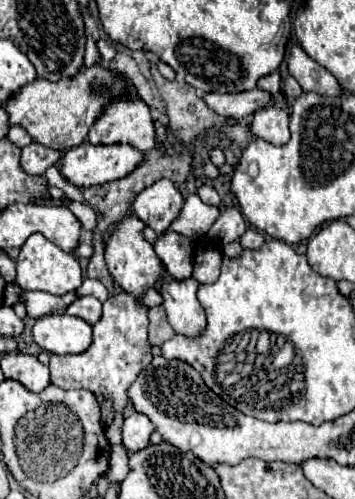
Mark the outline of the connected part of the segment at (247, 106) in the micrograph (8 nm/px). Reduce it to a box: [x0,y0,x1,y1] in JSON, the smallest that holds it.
[202,89,272,121]

